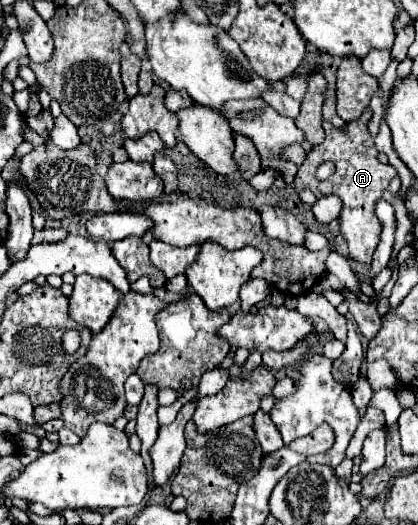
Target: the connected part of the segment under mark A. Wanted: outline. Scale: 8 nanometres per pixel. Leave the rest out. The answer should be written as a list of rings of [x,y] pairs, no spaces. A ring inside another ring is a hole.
[[[366,107],[358,119],[346,123],[344,127],[332,127],[328,121],[324,121],[326,139],[320,145],[312,145],[312,151],[306,153],[306,159],[296,175],[298,189],[306,187],[314,195],[332,193],[342,199],[344,209],[340,213],[340,225],[342,225],[342,235],[348,241],[350,257],[366,265],[370,265],[372,261],[372,255],[376,251],[376,245],[380,241],[380,231],[382,231],[382,225],[374,213],[376,201],[382,197],[388,183],[396,177],[396,169],[392,165],[384,165],[376,159],[378,151],[374,147],[372,135],[368,133],[370,119],[372,119],[372,109]],[[324,161],[332,161],[336,165],[336,173],[326,181],[318,181],[316,169]]]

